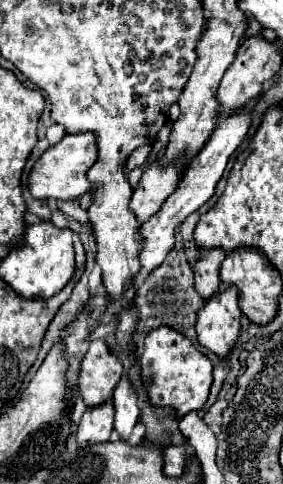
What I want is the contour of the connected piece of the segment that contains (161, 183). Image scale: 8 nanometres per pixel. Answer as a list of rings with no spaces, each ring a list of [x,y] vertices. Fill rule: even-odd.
[[[156,159],[144,171],[130,201],[130,209],[136,213],[140,223],[144,223],[150,215],[154,215],[160,209],[164,199],[176,189],[178,181],[180,167],[160,167],[160,159]]]

